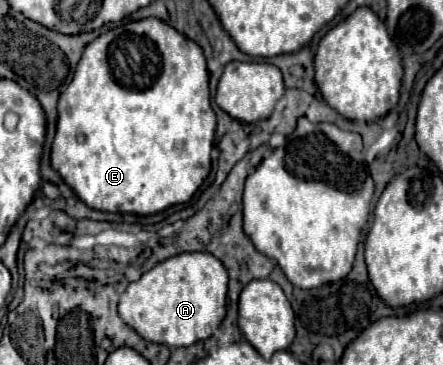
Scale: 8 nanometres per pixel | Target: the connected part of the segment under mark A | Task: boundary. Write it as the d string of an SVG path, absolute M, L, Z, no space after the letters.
M183 252L159 262L129 284L119 300L119 316L145 340L169 348L205 340L225 318L229 276L219 258L209 252Z

